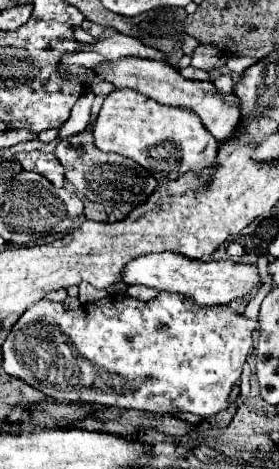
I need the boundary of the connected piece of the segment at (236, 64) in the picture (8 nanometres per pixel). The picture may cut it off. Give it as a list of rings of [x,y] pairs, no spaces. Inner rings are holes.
[[[231,55],[229,61],[227,61],[227,71],[233,71],[233,73],[241,75],[247,67],[251,67],[251,63],[255,63],[253,57],[235,57],[235,55]]]

